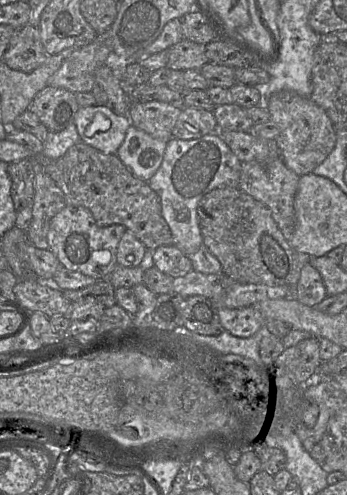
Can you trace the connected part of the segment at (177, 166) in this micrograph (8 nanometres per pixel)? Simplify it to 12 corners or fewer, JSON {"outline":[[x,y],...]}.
{"outline":[[218,132],[167,141],[148,181],[173,245],[203,245],[202,197],[238,187],[241,162]]}

